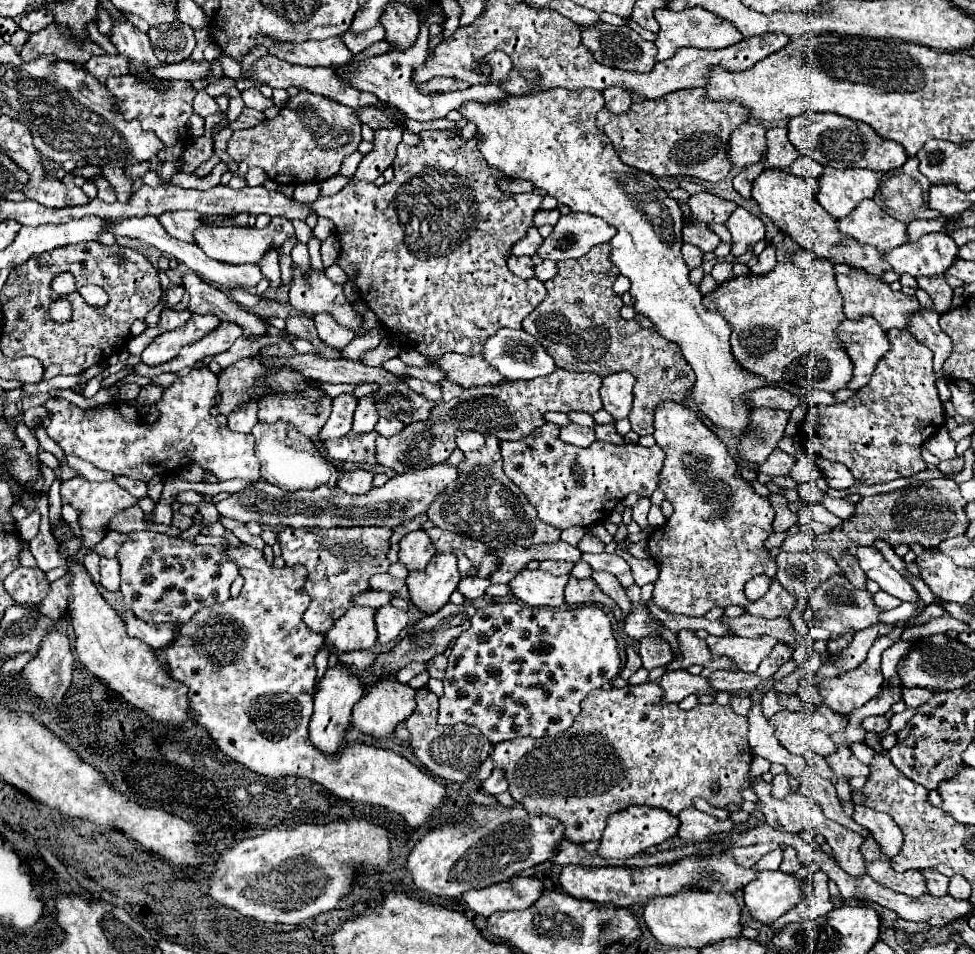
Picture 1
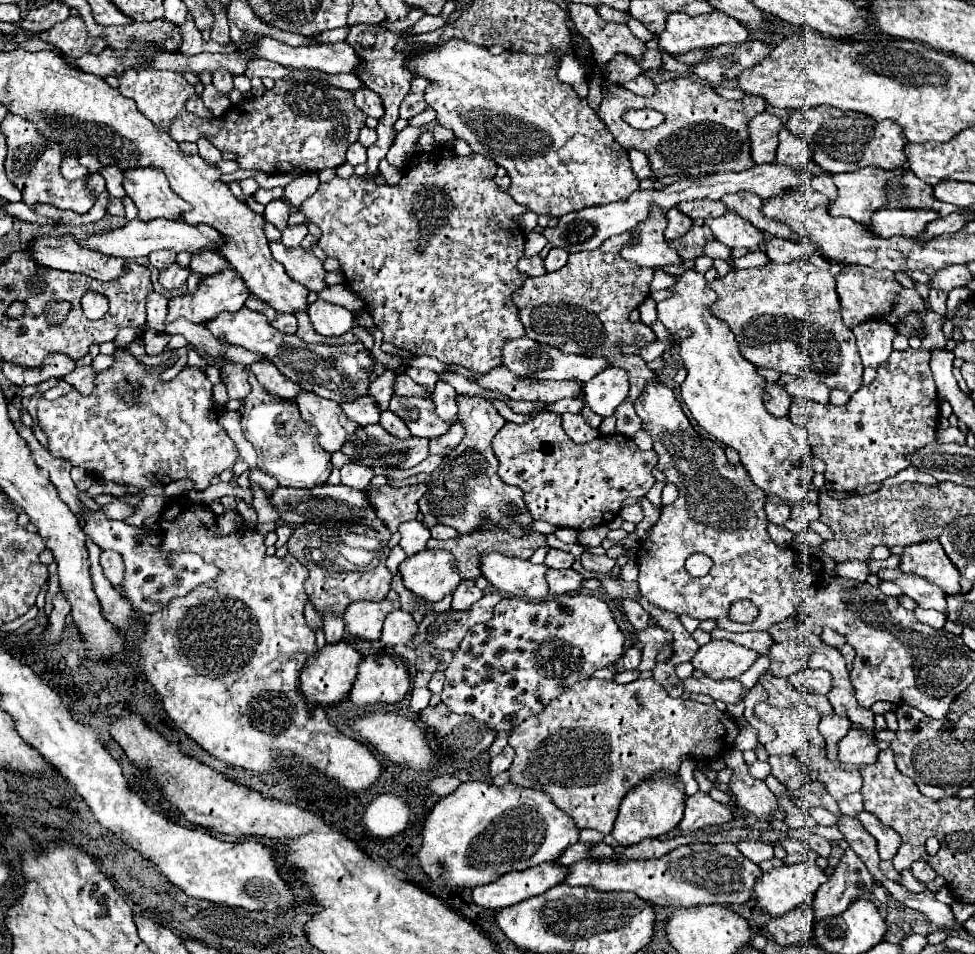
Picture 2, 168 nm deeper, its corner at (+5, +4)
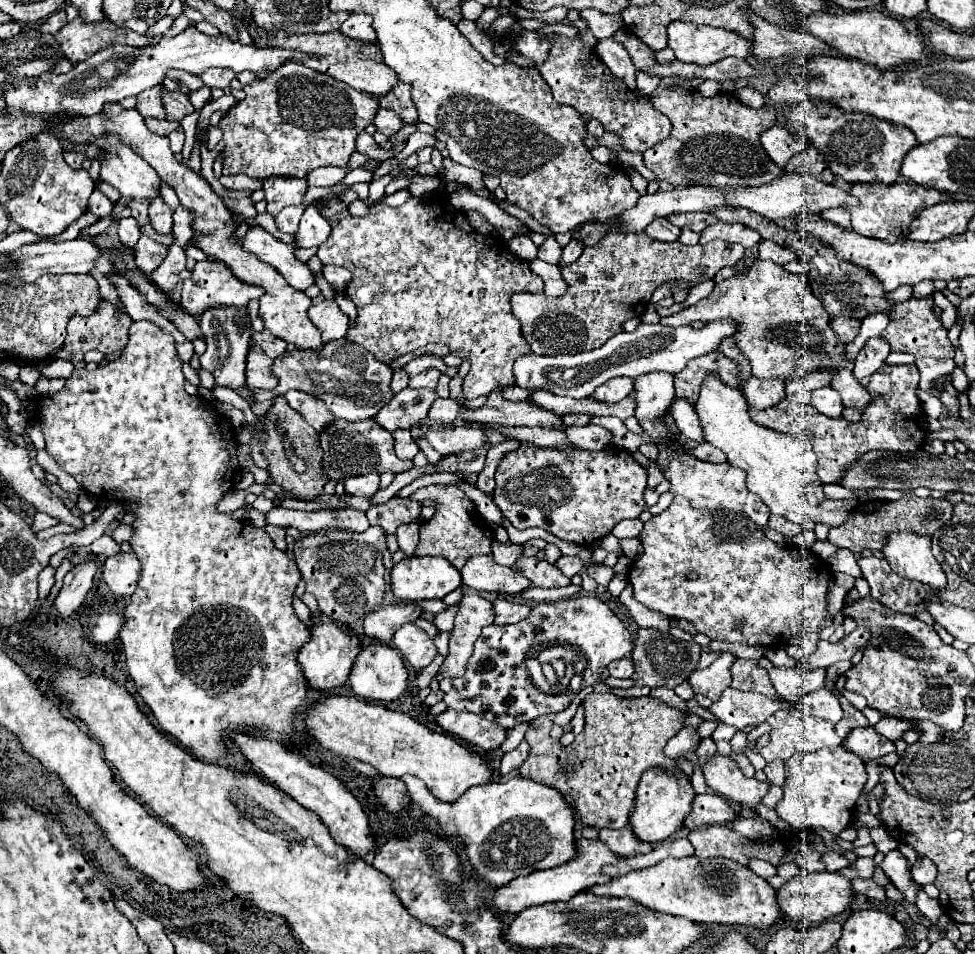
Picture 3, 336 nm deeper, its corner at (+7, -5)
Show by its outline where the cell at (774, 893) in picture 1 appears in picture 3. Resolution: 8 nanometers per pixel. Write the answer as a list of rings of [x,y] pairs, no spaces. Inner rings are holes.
[[[802,872],[794,878],[790,878],[778,892],[776,892],[776,900],[778,906],[782,910],[782,914],[790,920],[806,920],[806,922],[824,922],[836,914],[840,914],[842,910],[846,910],[852,902],[852,888],[850,888],[850,880],[840,876],[838,872],[818,872],[818,874],[810,874],[810,872]]]

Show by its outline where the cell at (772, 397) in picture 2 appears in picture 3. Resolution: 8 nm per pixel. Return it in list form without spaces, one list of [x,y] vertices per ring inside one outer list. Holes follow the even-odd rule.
[[[750,378],[744,386],[744,396],[750,410],[766,410],[784,400],[784,380]]]

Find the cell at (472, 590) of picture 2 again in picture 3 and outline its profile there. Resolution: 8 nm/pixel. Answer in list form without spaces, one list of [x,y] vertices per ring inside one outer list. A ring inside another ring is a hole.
[[[478,594],[464,596],[456,608],[454,630],[450,636],[448,656],[440,668],[440,678],[464,674],[464,666],[474,650],[474,642],[478,640],[482,628],[494,620],[492,604]]]

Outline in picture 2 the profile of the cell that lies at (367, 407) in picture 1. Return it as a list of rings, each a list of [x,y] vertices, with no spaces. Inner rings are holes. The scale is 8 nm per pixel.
[[[384,371],[376,381],[370,383],[370,395],[378,401],[380,409],[388,409],[390,397],[394,395],[394,383],[396,383],[396,373],[394,371]]]

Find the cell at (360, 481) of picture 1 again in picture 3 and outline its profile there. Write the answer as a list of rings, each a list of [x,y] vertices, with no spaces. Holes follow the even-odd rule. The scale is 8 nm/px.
[[[370,472],[370,474],[364,474],[364,476],[346,478],[344,490],[346,490],[346,494],[352,494],[352,496],[374,496],[376,490],[378,490],[378,484],[380,484],[378,474]]]

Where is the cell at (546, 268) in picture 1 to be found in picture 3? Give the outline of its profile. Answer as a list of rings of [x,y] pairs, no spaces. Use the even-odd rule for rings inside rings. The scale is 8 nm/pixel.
[[[570,242],[566,248],[562,248],[562,256],[560,256],[560,268],[564,268],[564,266],[568,266],[568,264],[572,264],[572,262],[576,262],[576,258],[582,254],[582,246],[580,246],[580,242]]]

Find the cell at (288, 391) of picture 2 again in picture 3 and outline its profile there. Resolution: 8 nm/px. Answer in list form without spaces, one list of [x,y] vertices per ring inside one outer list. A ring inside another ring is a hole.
[[[258,346],[250,348],[250,354],[246,358],[246,384],[250,388],[262,388],[262,390],[274,390],[278,386],[278,378],[270,372],[270,364],[266,364],[268,358]]]

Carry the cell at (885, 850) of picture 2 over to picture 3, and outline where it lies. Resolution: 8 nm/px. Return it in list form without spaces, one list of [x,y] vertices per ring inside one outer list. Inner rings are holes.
[[[892,850],[884,856],[880,866],[882,866],[884,874],[892,880],[892,884],[906,896],[906,900],[910,904],[914,904],[916,902],[916,882],[912,880],[906,858],[898,850]]]

